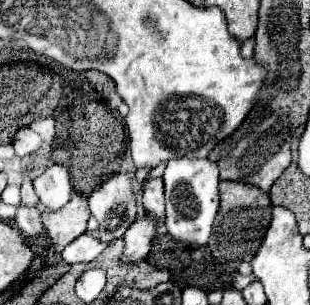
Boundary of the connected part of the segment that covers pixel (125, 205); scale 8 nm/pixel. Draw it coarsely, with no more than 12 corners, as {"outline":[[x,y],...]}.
{"outline":[[117,174],[89,194],[99,240],[109,244],[135,222],[131,178]]}

